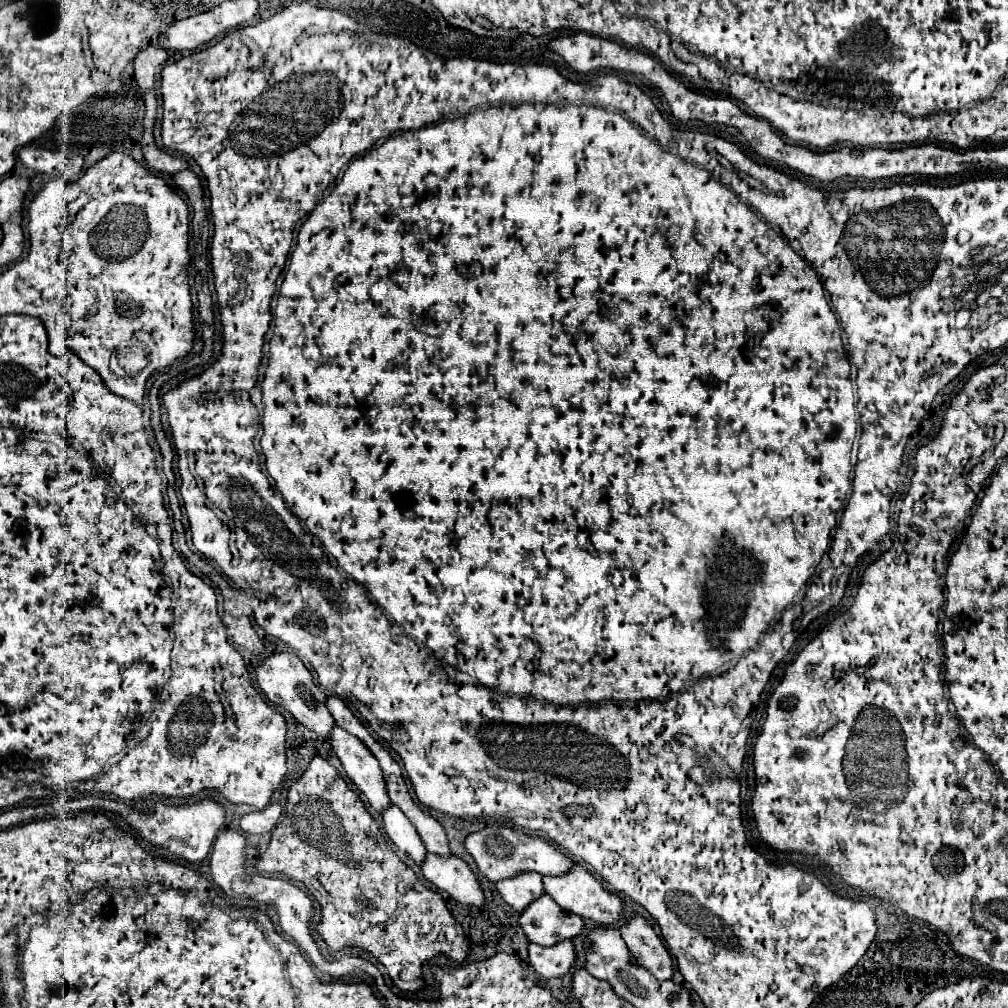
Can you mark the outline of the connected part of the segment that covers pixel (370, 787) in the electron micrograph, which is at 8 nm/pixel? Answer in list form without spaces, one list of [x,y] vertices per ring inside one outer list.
[[[333,726],[331,746],[337,758],[341,760],[343,770],[347,772],[351,782],[357,786],[357,790],[363,792],[371,808],[377,812],[387,808],[391,802],[385,790],[385,780],[383,780],[379,762],[375,760],[375,756],[371,756],[365,744],[361,744],[361,740],[345,732],[343,728]]]

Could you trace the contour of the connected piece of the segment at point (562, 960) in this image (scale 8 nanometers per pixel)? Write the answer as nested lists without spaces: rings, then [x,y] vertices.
[[[563,940],[561,944],[553,946],[529,944],[529,964],[543,978],[565,976],[573,966],[573,962],[575,962],[575,952],[571,940]]]

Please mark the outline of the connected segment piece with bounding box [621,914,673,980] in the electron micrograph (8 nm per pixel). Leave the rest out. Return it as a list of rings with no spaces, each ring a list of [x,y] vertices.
[[[639,914],[625,920],[621,926],[621,936],[629,946],[631,954],[637,956],[637,962],[651,970],[657,980],[671,980],[673,978],[673,964],[671,954],[663,946],[661,938],[655,934],[653,926]]]

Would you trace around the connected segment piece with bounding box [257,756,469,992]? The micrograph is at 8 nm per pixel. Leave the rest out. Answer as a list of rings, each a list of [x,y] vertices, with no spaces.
[[[315,756],[301,780],[289,788],[283,818],[275,826],[271,844],[259,858],[257,870],[283,872],[301,880],[323,910],[323,918],[315,930],[325,938],[329,948],[341,950],[343,946],[359,946],[371,952],[387,968],[395,986],[405,992],[415,992],[423,986],[421,964],[433,956],[447,954],[463,962],[469,954],[469,940],[449,914],[441,894],[423,886],[415,872],[399,860],[385,842],[379,824],[365,810],[359,794],[351,790],[343,776],[321,756]]]

